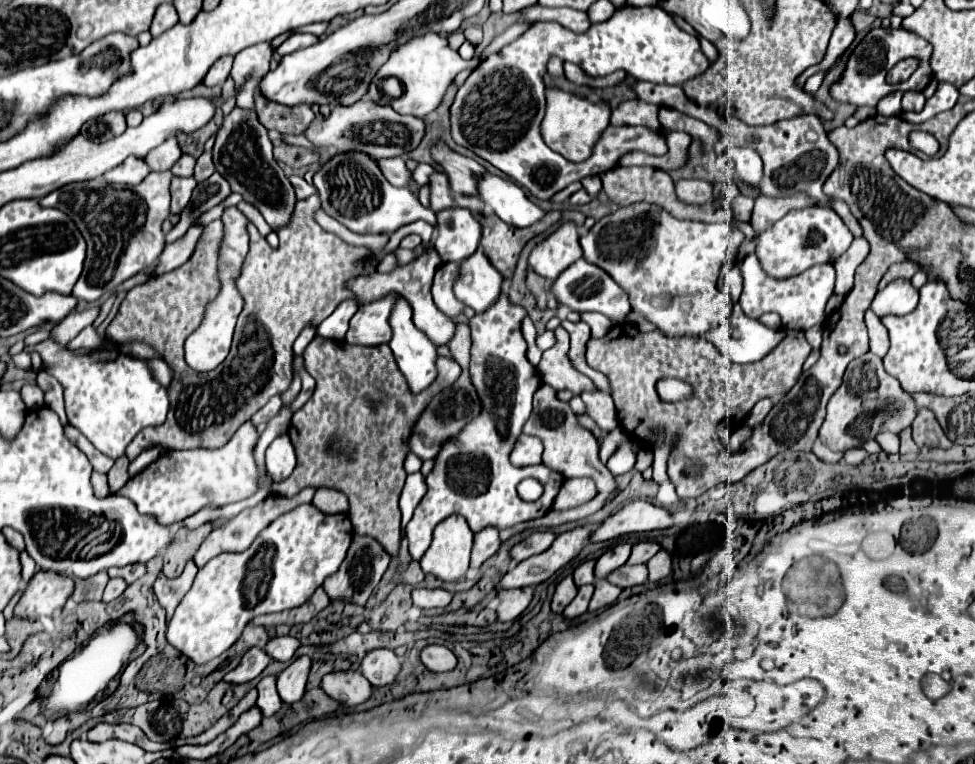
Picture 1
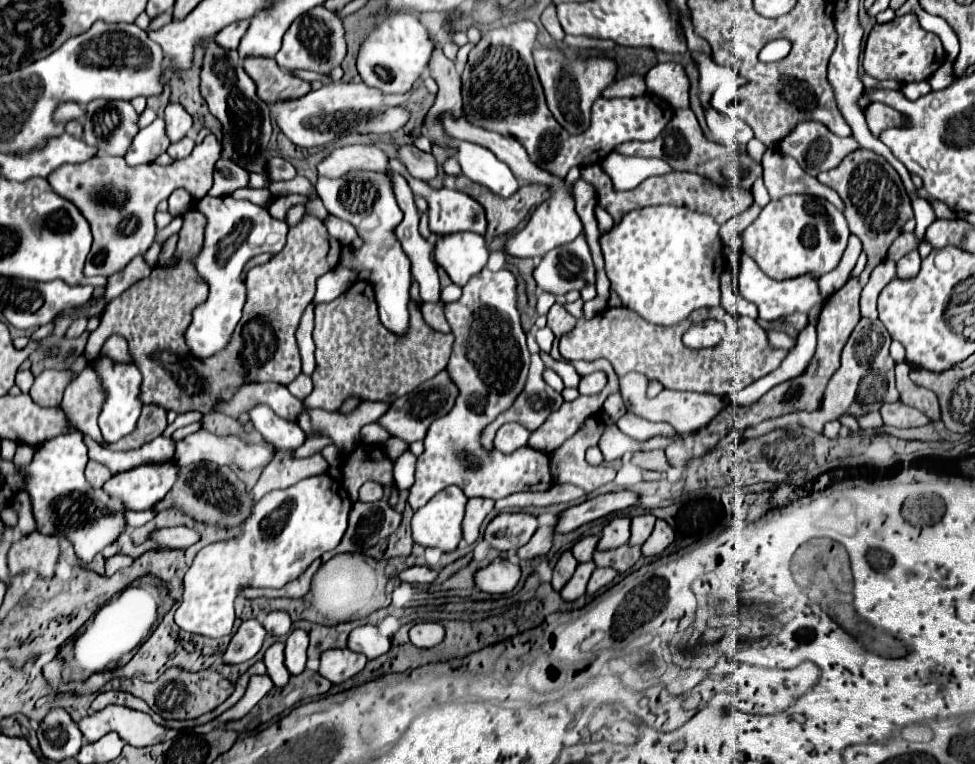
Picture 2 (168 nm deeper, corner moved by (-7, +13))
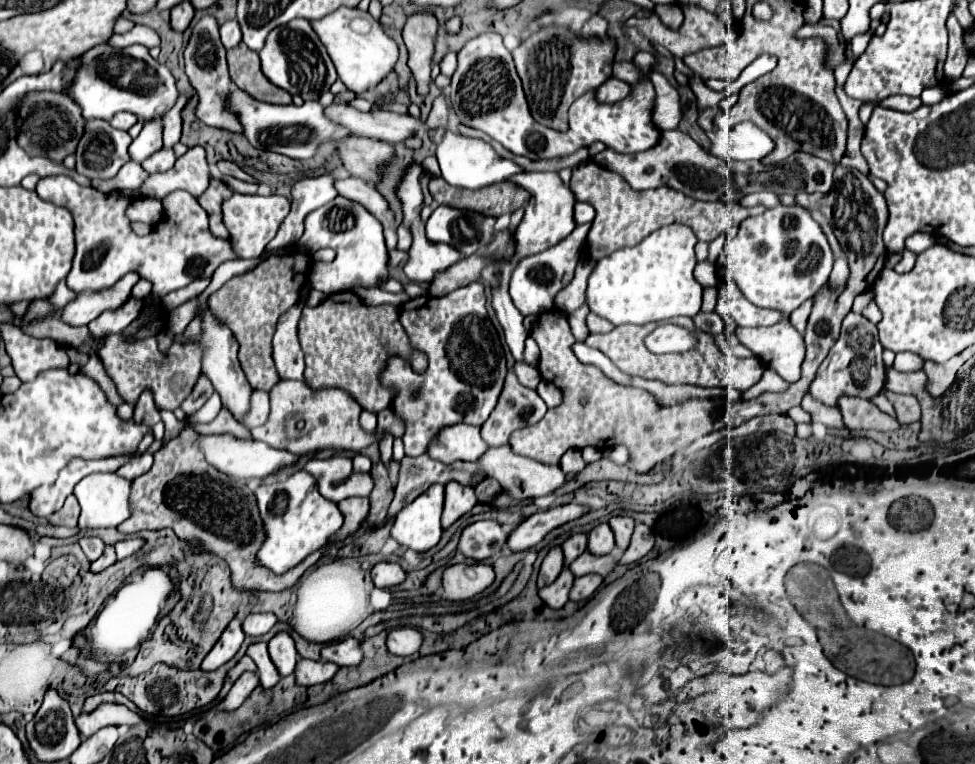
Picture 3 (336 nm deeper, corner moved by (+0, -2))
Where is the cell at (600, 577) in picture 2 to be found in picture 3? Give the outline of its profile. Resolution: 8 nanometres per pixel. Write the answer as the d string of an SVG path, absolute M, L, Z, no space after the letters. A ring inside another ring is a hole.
M598 574L580 576L574 582L574 588L570 592L570 600L574 600L574 602L586 602L586 600L590 600L596 594L596 590L600 586L602 586L602 576L598 576Z

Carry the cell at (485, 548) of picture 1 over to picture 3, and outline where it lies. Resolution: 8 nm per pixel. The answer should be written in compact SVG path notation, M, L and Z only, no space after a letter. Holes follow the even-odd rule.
M446 484L446 508L442 514L442 528L450 530L464 514L472 512L472 508L480 504L474 488L460 484Z

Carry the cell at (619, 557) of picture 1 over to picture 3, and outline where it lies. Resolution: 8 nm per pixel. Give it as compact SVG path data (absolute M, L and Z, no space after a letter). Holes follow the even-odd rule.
M604 522L598 524L590 534L588 534L588 550L596 556L604 556L610 554L616 548L616 540L614 540L614 532L612 528Z

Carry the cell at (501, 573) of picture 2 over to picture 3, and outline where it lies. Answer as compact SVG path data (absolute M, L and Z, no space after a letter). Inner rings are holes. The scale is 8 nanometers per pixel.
M456 564L444 570L444 598L452 602L470 600L494 584L494 570L490 564Z

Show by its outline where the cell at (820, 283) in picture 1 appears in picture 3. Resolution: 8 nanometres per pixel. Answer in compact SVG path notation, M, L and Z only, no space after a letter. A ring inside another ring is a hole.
M724 276L724 280L718 286L718 306L716 312L726 320L726 322L736 322L738 326L772 326L778 320L786 320L786 314L778 310L766 310L760 306L750 304L744 294L740 292L738 284L730 278Z

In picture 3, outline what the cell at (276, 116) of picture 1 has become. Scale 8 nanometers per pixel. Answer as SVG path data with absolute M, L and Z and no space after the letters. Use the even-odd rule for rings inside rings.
M240 42L238 48L228 50L228 68L234 84L246 94L250 94L254 100L270 102L270 104L292 102L292 96L288 92L270 84L270 80L262 72L260 56L254 50L246 48L246 44Z

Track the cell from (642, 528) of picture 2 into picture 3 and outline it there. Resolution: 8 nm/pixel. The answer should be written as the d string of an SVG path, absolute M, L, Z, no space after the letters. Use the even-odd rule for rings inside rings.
M614 516L614 518L610 518L608 524L612 526L612 530L616 534L616 548L620 552L624 552L630 546L630 538L632 538L636 522L630 516Z

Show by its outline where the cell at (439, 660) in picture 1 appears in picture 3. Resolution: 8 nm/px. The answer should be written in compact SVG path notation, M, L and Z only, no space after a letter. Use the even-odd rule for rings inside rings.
M396 628L388 634L388 648L396 656L412 656L420 650L424 638L416 628Z

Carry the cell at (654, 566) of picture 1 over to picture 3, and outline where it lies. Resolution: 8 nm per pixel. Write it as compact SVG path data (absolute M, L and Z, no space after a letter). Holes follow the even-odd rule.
M636 524L636 530L632 534L632 542L628 546L628 550L624 552L624 556L620 558L620 564L630 566L640 562L644 556L648 556L654 548L654 534L646 524Z

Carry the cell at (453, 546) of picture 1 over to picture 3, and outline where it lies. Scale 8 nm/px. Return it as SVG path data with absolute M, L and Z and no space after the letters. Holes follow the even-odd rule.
M444 486L428 488L412 504L406 504L394 518L392 538L416 552L428 552L442 538L442 510L444 510Z

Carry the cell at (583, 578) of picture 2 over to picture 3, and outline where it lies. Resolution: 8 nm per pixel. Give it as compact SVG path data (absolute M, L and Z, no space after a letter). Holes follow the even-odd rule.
M564 568L556 584L550 584L540 590L540 598L554 610L564 608L564 604L570 600L570 590L574 586L574 580L576 576L568 568Z

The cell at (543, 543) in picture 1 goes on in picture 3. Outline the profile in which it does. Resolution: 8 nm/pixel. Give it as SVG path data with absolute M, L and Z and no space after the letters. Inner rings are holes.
M480 520L480 522L474 522L468 528L464 528L458 550L466 558L472 558L476 562L484 562L492 554L500 552L506 546L508 538L510 538L510 534L504 532L498 522Z

